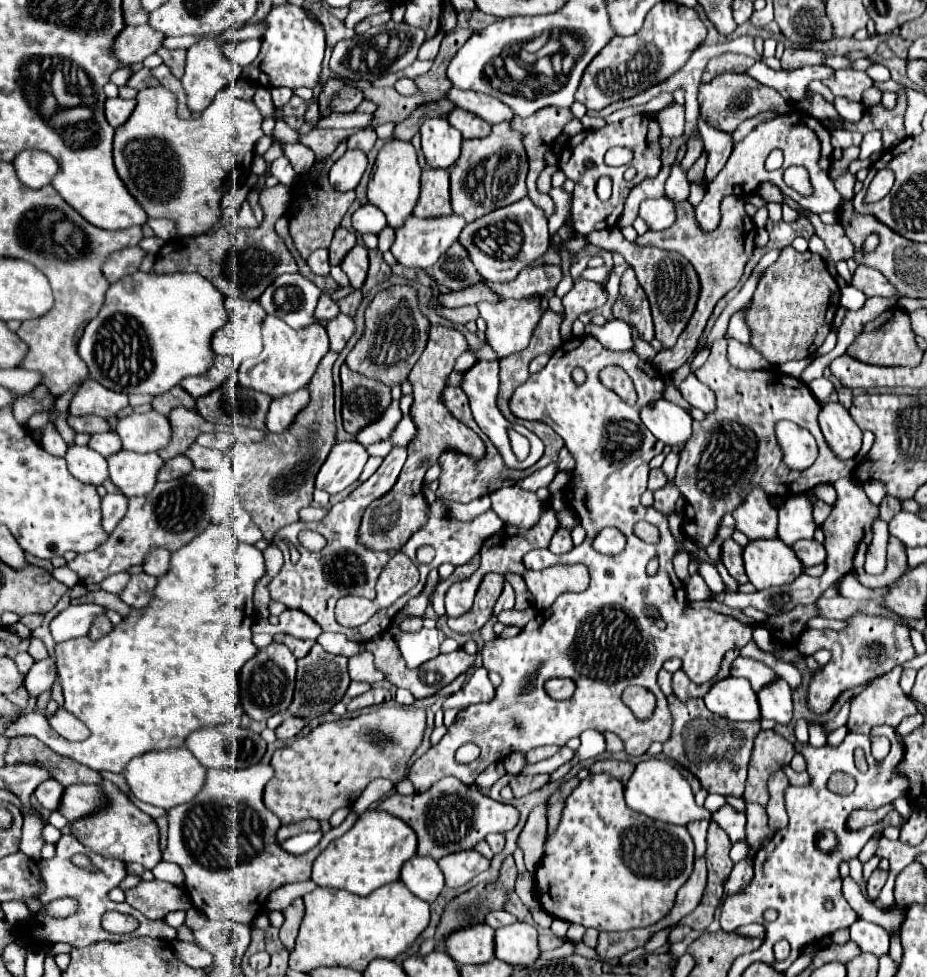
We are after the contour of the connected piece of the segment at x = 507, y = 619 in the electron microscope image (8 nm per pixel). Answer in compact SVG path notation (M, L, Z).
M512 608L512 610L502 610L502 612L498 614L498 622L506 624L506 626L524 628L534 616L536 616L536 612L530 610L530 608L528 608L528 610L516 610L516 608Z

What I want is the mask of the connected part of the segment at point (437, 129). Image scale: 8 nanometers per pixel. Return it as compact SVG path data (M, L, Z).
M430 118L420 128L422 150L430 168L448 170L460 156L462 134L446 118Z

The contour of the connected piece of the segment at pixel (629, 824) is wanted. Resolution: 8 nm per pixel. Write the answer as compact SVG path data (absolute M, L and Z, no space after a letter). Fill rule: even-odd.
M592 774L586 780L580 782L578 788L574 788L574 792L568 796L564 812L562 812L562 820L558 830L548 836L546 840L546 848L544 848L544 860L538 866L536 872L536 896L538 902L542 904L542 908L552 914L554 918L572 922L572 924L582 924L584 928L596 928L598 932L608 930L608 932L624 932L624 930L632 930L632 928L644 928L650 924L656 924L662 916L666 916L666 912L674 906L676 900L676 892L684 886L684 882L690 878L694 870L694 842L692 836L688 834L688 830L684 826L672 826L672 824L662 824L660 820L650 820L634 810L630 810L624 802L624 786L614 780L608 774Z

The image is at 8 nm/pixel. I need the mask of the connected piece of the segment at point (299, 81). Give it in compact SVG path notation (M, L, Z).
M282 4L270 10L266 16L268 30L262 36L262 48L258 58L250 68L256 68L258 78L248 76L248 80L264 86L286 86L314 88L320 78L320 64L324 58L326 36L318 18L310 18L304 8L292 8L292 4Z

